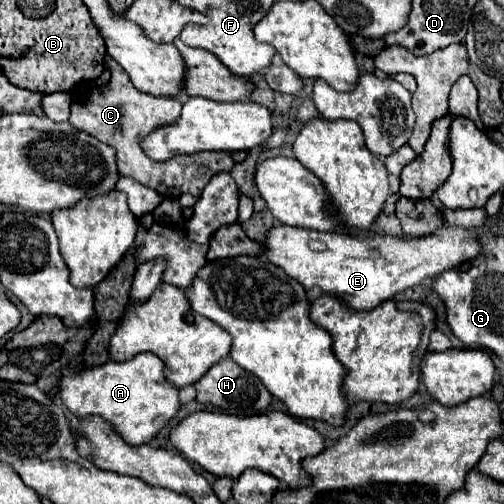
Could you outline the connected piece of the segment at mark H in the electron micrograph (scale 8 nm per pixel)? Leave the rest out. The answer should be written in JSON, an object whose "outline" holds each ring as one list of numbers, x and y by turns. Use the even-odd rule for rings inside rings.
{"outline":[[225,358,217,362,213,368,209,368,207,374,195,384,195,388,197,388,197,402,233,410,235,414,261,414,273,400,271,392,261,384,261,380,251,372,243,370,241,366,233,364,231,358]]}

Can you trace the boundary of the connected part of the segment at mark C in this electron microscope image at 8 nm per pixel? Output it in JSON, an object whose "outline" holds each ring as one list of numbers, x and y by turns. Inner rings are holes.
{"outline":[[107,60,107,66,111,68,111,80,105,86,93,88,87,102,79,104,73,102,71,104,71,118,69,122,83,132,89,132,91,136,95,136,97,140,101,140,103,144,109,144,117,150,117,166,121,176,129,176,137,182,141,182,143,186,159,192,163,198,179,198,181,194,189,192,195,198,201,198,203,188,207,186,209,178,219,174,219,172,231,172,231,168,235,166,231,154,225,151,205,151,194,155,175,155,165,162,157,162,151,160,141,144,139,138,147,136,149,132,163,128,167,124,177,122,177,118,181,116,181,108,183,102,181,100,169,100,169,98,157,98,157,96,147,96,145,92,139,92,127,72,115,62,115,60]]}

